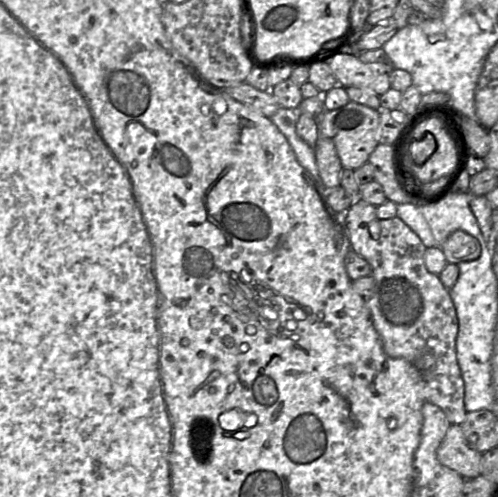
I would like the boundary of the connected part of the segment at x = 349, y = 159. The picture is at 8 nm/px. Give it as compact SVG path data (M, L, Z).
M349 101L343 107L324 111L317 119L321 137L330 138L337 150L343 169L355 171L366 162L379 144L380 109Z

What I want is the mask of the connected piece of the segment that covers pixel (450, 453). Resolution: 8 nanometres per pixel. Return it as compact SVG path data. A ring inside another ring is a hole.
M451 424L437 449L438 461L464 479L481 475L482 454L468 445L462 427L458 424Z

